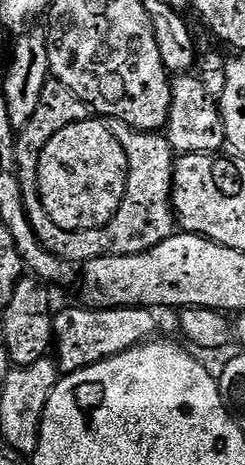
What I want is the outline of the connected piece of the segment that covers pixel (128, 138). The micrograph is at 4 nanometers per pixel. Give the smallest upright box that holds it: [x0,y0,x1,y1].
[16,77,178,264]

